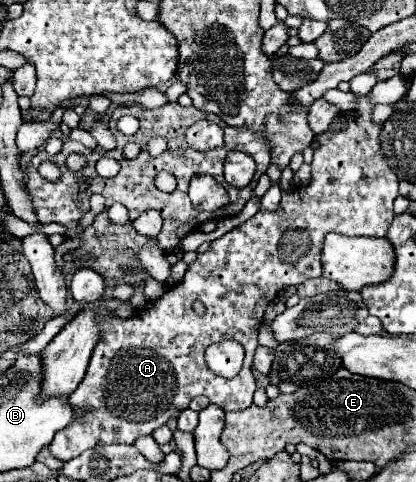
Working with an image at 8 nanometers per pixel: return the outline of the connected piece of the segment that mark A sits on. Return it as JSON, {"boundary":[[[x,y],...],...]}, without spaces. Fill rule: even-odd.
{"boundary":[[[368,94],[356,96],[354,108],[340,112],[332,120],[332,126],[338,126],[338,130],[316,134],[320,146],[314,150],[310,184],[282,192],[282,200],[276,210],[260,210],[238,228],[214,240],[210,250],[198,254],[196,262],[188,266],[188,272],[180,284],[172,286],[160,300],[148,304],[134,318],[106,318],[100,322],[102,342],[92,352],[84,380],[70,394],[72,406],[80,408],[80,412],[84,410],[84,414],[80,420],[76,420],[76,424],[70,424],[64,428],[64,432],[54,436],[48,448],[56,458],[66,462],[98,444],[134,444],[138,436],[150,436],[170,418],[178,418],[180,412],[188,408],[190,400],[200,394],[224,410],[244,410],[252,404],[252,394],[256,390],[252,364],[258,347],[258,328],[264,310],[274,300],[276,292],[284,286],[298,286],[304,280],[322,274],[318,254],[328,232],[340,232],[346,236],[386,236],[388,224],[392,222],[392,202],[398,196],[398,176],[388,158],[380,152],[382,124],[372,120],[372,110],[374,102],[368,98]],[[194,300],[204,302],[204,316],[198,316],[192,310]],[[224,338],[232,338],[248,348],[242,370],[234,378],[216,376],[204,362],[204,350]]]}

